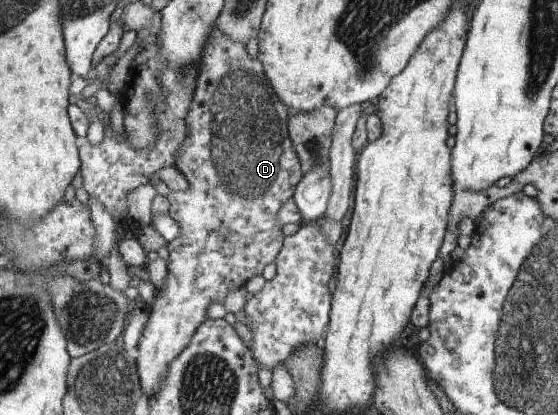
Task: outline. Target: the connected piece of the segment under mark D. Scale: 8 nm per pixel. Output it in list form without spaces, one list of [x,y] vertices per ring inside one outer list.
[[[214,26],[199,73],[197,91],[186,120],[190,136],[178,150],[175,165],[188,179],[190,188],[168,196],[172,204],[169,214],[180,224],[182,234],[168,244],[168,276],[164,286],[156,291],[150,320],[133,354],[142,375],[143,387],[150,398],[152,393],[162,388],[162,378],[170,364],[186,350],[196,331],[209,318],[210,307],[224,304],[228,296],[244,287],[248,280],[262,276],[266,266],[277,264],[286,236],[282,234],[282,224],[278,224],[276,218],[282,204],[295,200],[297,186],[305,175],[302,157],[298,156],[298,148],[290,136],[292,111],[278,100],[262,60],[248,54],[246,44],[232,40]]]

